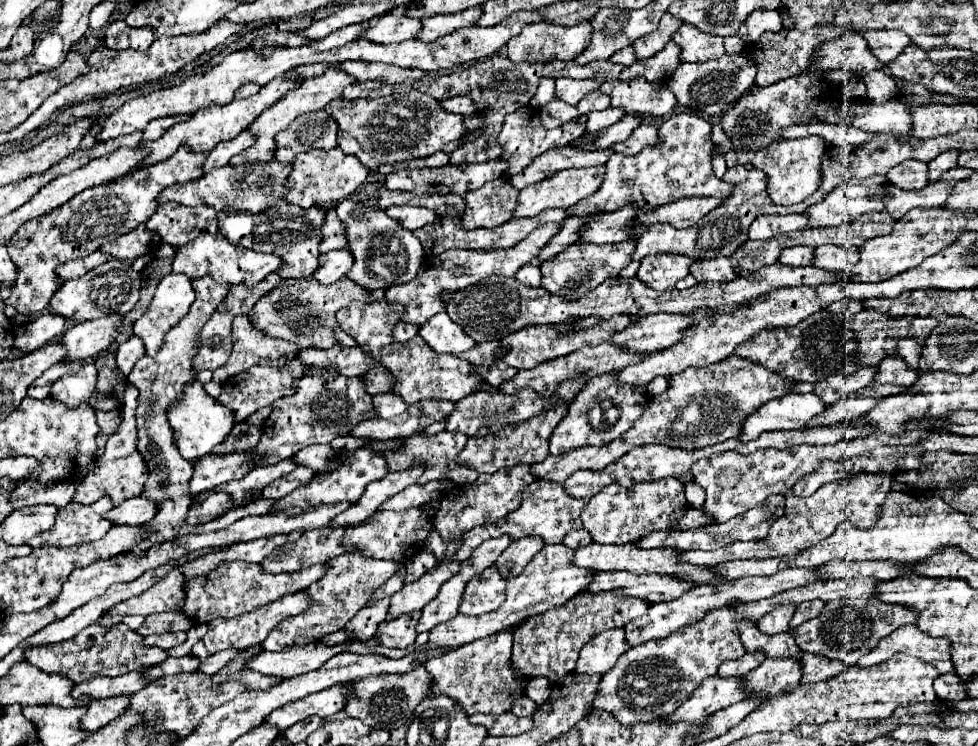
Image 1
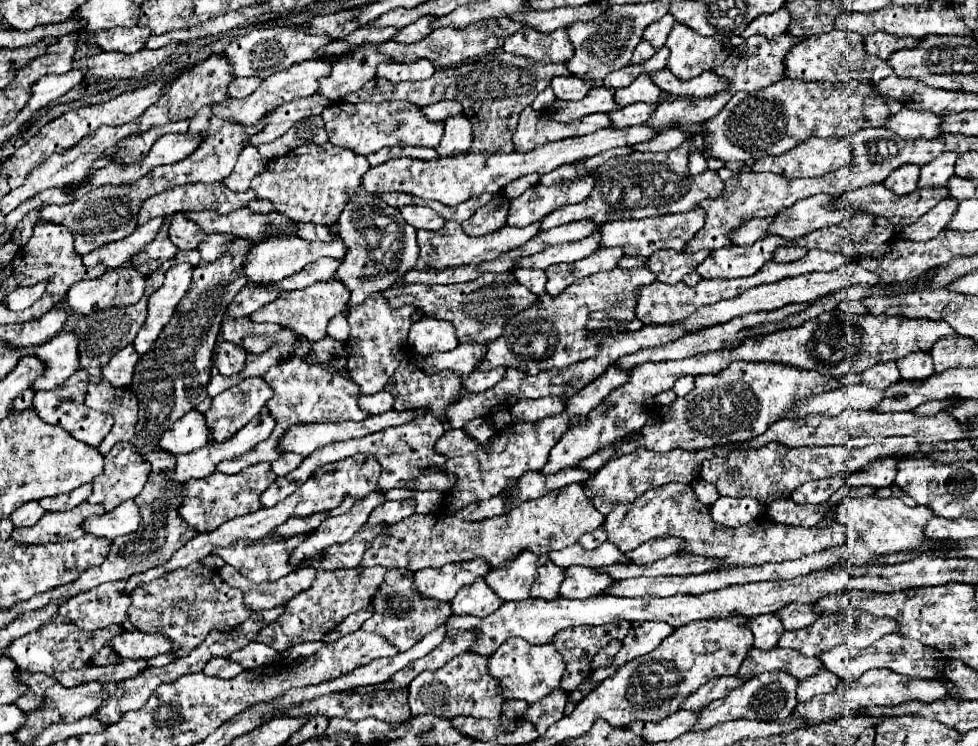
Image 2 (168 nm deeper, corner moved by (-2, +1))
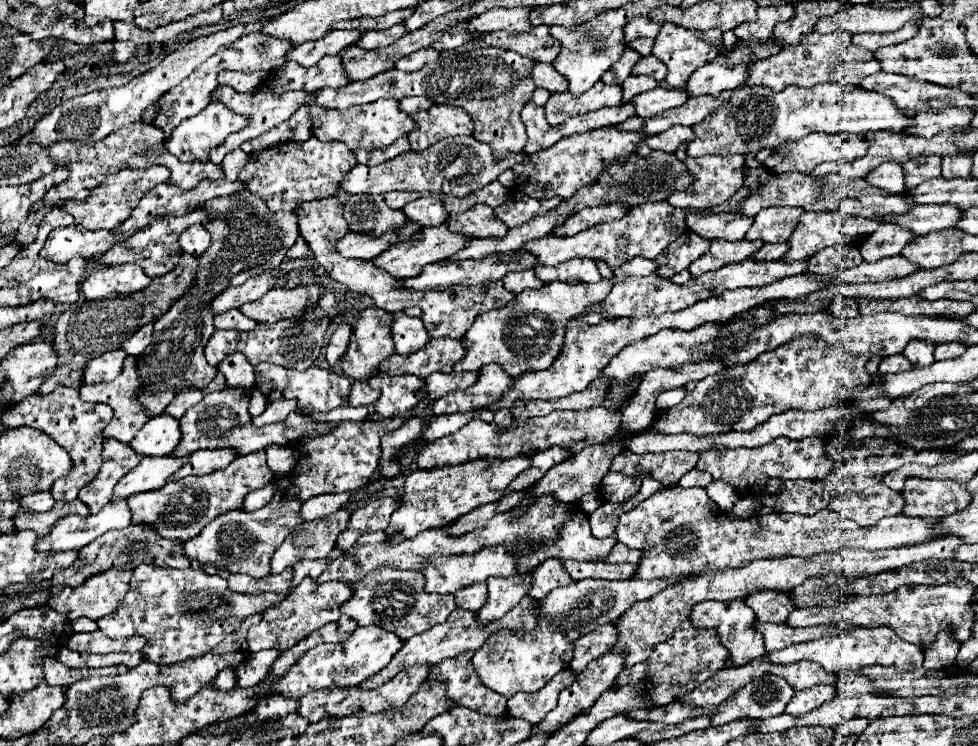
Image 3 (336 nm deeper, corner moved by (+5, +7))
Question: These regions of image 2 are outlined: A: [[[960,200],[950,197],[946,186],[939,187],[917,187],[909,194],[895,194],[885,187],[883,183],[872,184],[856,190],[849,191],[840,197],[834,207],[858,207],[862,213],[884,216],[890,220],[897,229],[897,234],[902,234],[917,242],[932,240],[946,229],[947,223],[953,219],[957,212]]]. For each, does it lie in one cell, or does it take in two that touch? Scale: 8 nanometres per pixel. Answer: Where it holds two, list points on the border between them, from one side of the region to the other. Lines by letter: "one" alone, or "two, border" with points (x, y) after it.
A: two, border (949, 197), (941, 199), (911, 225), (904, 225), (897, 230)

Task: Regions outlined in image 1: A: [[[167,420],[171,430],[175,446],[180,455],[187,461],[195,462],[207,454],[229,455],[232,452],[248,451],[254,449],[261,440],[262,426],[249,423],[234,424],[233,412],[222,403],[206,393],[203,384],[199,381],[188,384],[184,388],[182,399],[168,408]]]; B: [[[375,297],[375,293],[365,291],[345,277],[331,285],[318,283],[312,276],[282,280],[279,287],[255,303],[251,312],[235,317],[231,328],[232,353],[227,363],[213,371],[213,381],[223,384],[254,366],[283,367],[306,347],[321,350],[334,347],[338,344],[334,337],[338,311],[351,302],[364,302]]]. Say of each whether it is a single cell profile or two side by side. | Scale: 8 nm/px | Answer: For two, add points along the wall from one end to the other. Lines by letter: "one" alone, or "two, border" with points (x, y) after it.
A: two, border (234, 424), (230, 432), (210, 453)
B: two, border (248, 314), (247, 317), (250, 322), (259, 330), (270, 336), (286, 339), (300, 349)

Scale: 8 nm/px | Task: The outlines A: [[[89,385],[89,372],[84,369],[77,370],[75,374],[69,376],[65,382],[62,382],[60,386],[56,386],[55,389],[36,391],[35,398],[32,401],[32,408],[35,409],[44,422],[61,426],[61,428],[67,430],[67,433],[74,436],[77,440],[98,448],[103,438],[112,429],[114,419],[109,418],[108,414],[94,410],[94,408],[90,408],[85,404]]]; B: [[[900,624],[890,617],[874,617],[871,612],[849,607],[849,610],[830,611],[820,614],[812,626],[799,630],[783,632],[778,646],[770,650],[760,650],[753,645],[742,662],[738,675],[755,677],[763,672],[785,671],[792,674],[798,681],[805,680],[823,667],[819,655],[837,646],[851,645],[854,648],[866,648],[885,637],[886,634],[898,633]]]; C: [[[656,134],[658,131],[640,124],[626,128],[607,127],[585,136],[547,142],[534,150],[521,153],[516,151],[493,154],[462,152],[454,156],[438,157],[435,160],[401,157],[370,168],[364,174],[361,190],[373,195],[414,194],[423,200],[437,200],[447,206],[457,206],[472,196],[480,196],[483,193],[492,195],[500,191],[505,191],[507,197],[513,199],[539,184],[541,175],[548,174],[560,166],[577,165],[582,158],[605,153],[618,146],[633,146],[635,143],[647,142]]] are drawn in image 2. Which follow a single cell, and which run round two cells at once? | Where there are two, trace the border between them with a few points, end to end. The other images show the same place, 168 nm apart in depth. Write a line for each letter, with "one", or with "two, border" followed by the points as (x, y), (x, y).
A: one
B: two, border (778, 646), (791, 647), (804, 655), (816, 655), (818, 657)
C: two, border (540, 175), (532, 172), (516, 177), (504, 190)

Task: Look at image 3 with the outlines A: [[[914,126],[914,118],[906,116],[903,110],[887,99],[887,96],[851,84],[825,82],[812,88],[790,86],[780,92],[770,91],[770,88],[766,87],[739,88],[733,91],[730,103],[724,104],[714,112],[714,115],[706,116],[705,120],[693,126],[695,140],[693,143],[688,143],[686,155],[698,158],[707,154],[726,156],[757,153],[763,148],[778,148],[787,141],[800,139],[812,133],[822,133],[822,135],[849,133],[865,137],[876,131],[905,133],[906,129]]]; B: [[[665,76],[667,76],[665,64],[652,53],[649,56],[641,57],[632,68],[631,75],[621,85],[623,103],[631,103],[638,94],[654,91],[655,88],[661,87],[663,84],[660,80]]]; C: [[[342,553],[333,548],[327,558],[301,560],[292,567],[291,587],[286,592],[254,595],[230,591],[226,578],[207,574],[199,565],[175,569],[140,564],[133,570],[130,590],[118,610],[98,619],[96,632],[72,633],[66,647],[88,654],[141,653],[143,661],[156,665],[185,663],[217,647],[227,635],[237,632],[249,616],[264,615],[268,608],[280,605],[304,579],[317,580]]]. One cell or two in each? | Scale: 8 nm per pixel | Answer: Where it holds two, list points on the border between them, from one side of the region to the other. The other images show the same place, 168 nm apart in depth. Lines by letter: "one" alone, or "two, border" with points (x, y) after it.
A: one
B: two, border (631, 75), (650, 75), (659, 81)
C: two, border (98, 629), (114, 639), (139, 635), (144, 640), (141, 652)

